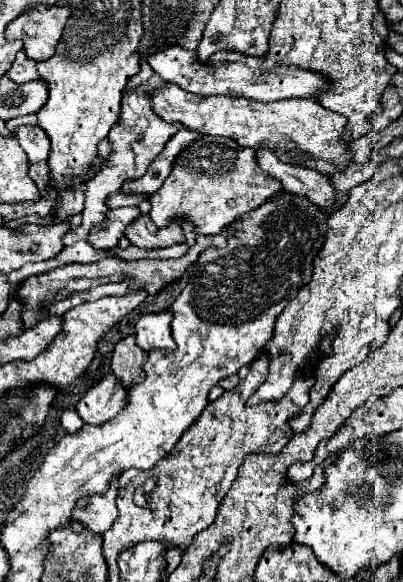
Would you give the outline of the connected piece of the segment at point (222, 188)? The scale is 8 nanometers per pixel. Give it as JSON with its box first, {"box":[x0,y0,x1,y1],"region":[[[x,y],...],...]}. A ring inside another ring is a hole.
{"box":[149,136,281,236],"region":[[[201,136],[181,150],[163,186],[149,196],[149,216],[157,228],[163,228],[177,218],[185,218],[195,226],[197,234],[213,236],[241,214],[275,198],[277,192],[281,192],[281,184],[257,166],[255,150],[241,148],[229,138]]]}

